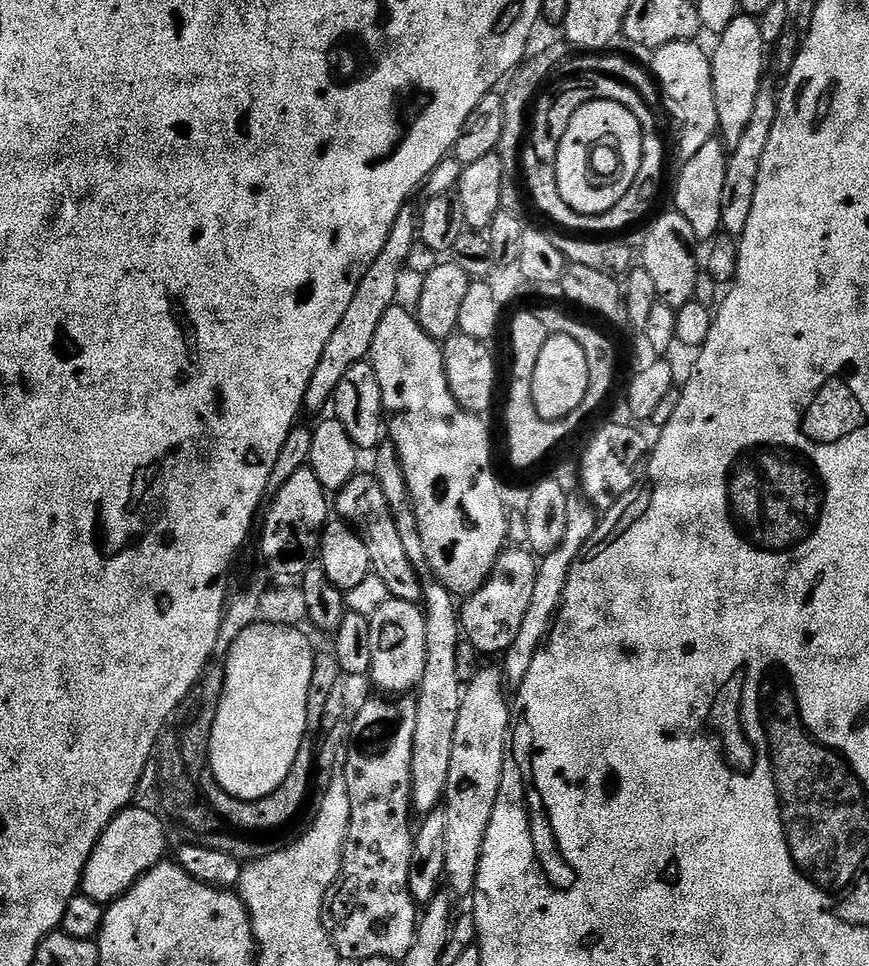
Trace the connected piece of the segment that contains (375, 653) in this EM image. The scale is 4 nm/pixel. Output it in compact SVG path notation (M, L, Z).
M389 598L385 604L378 606L378 610L370 617L368 621L370 626L370 662L372 663L370 669L370 680L373 680L378 687L381 688L381 693L384 694L408 694L413 691L419 685L422 674L426 670L426 632L424 613L417 605L411 604L410 602L402 602L401 600L394 600Z

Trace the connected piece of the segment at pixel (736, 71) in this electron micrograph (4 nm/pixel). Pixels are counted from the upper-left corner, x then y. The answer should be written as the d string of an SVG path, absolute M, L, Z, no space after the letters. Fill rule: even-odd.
M737 14L734 22L719 33L716 53L711 53L714 106L718 110L718 136L725 149L738 146L746 130L746 122L753 113L757 94L762 90L760 79L766 72L766 45L762 38L759 19Z

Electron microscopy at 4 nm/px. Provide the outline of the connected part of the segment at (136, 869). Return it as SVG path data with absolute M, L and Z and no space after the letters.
M129 806L119 812L98 838L80 879L80 892L105 906L129 892L151 868L165 859L165 821L148 808Z

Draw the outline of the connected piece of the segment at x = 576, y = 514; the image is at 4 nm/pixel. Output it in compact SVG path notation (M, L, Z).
M572 498L566 510L566 534L562 534L562 542L550 554L539 557L534 578L534 598L530 598L530 606L526 609L526 618L522 618L522 627L518 629L518 638L503 653L502 680L509 689L522 686L526 674L530 674L530 662L534 662L536 653L540 651L554 623L554 617L564 597L564 587L570 574L570 566L580 557L582 546L594 534L598 523L597 509L583 498Z

